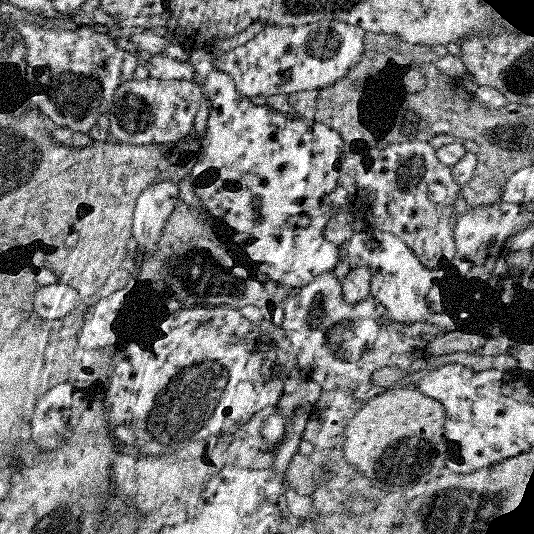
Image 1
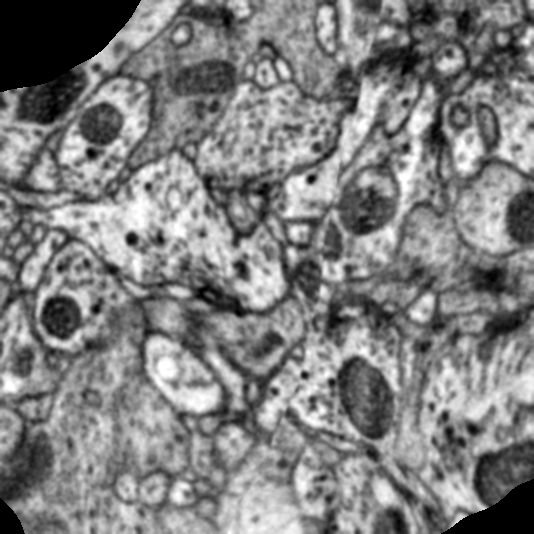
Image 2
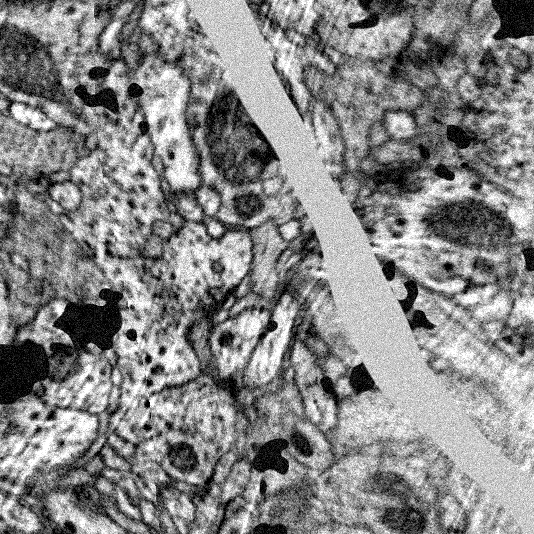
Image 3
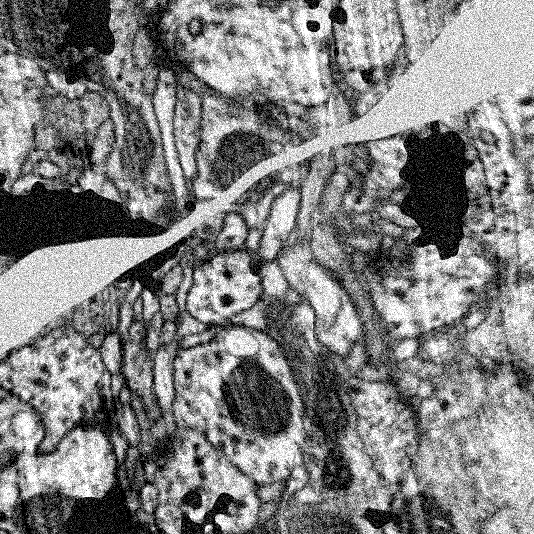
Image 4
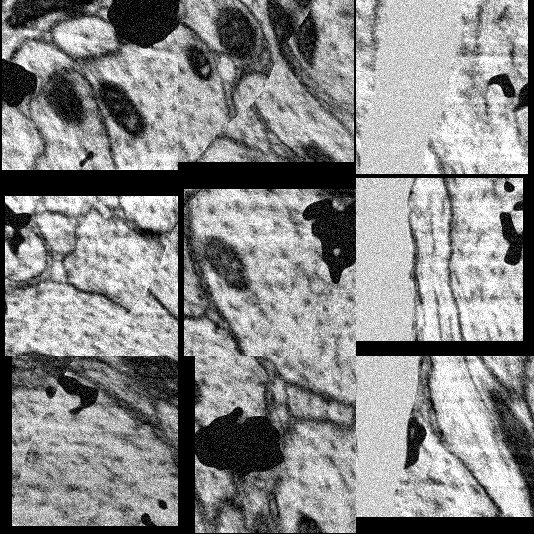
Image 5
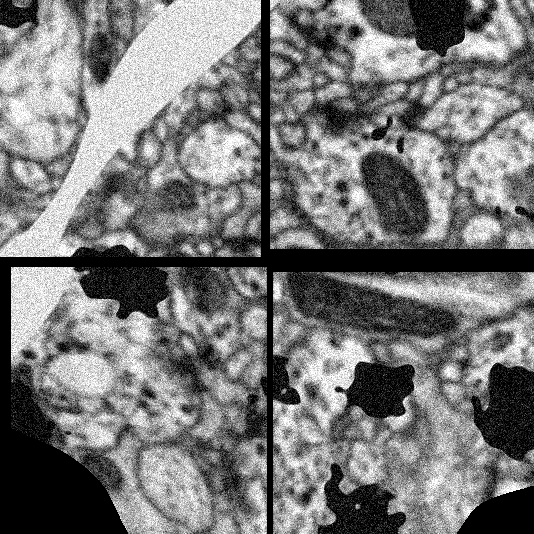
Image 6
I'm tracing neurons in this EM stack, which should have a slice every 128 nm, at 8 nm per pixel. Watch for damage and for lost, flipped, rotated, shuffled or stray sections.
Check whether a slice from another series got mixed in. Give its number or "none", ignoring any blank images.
5

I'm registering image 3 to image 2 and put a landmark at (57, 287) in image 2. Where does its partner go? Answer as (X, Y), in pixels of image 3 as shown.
(160, 440)

